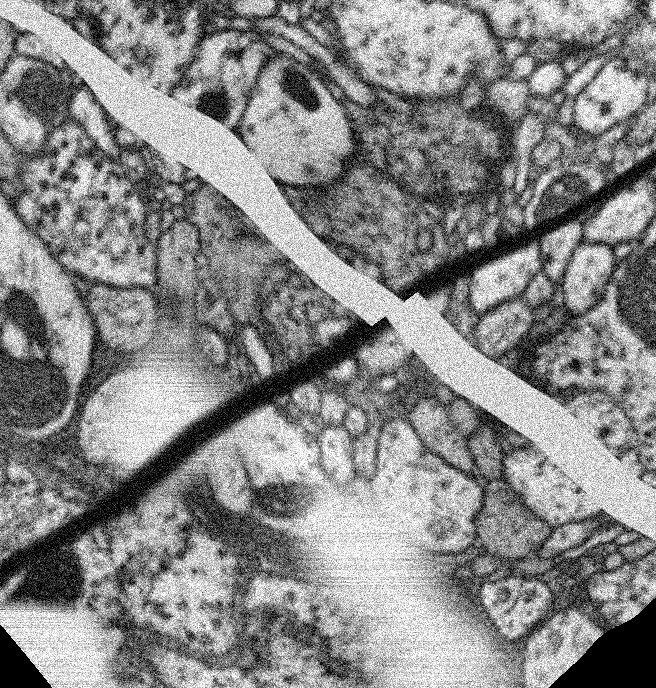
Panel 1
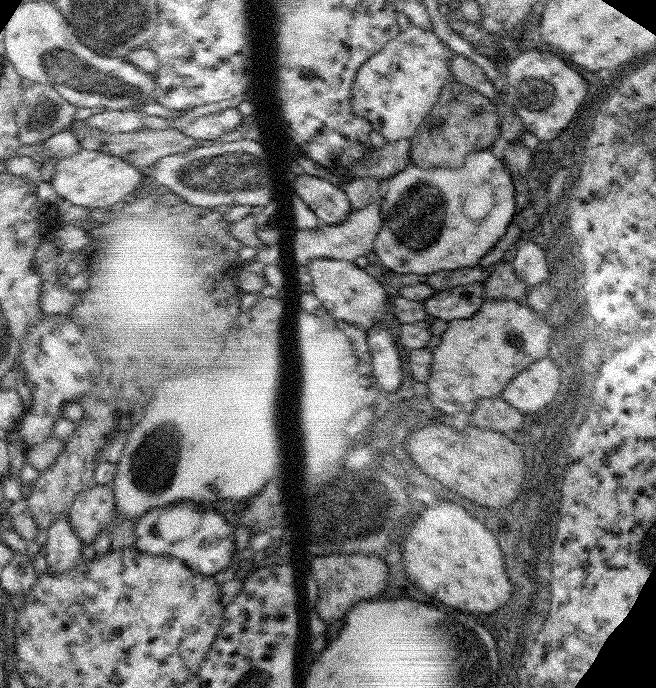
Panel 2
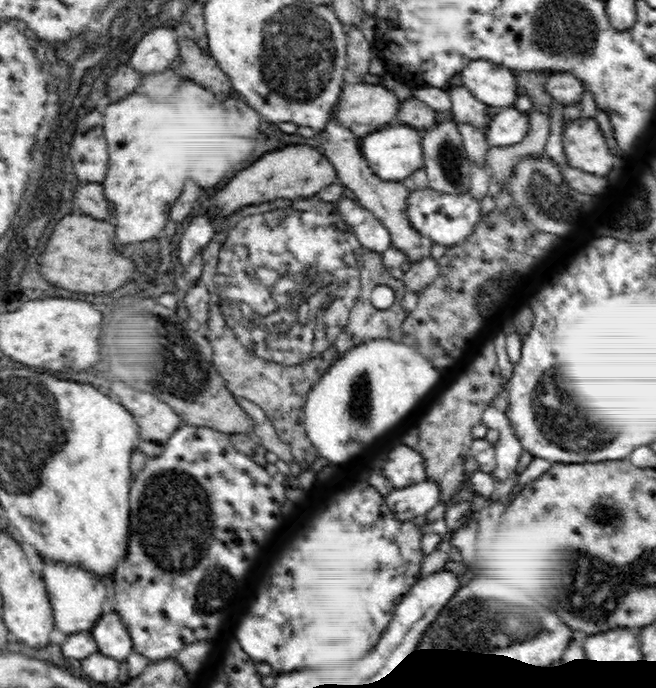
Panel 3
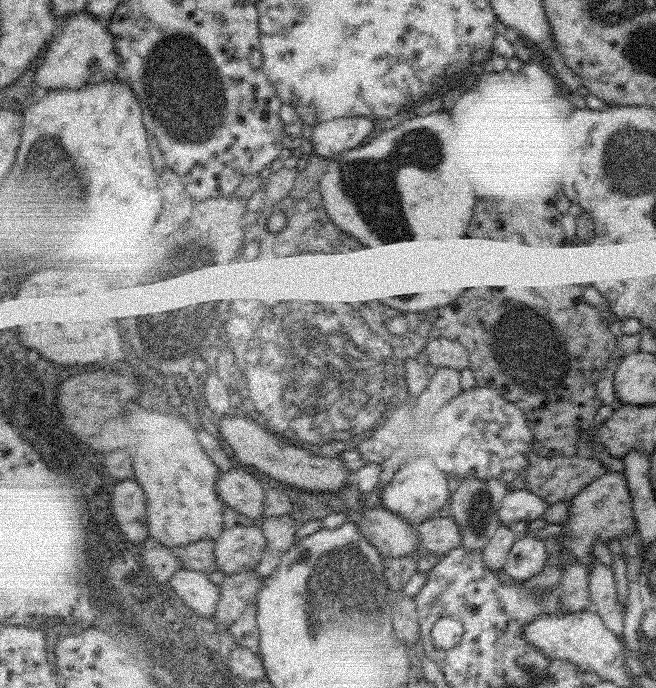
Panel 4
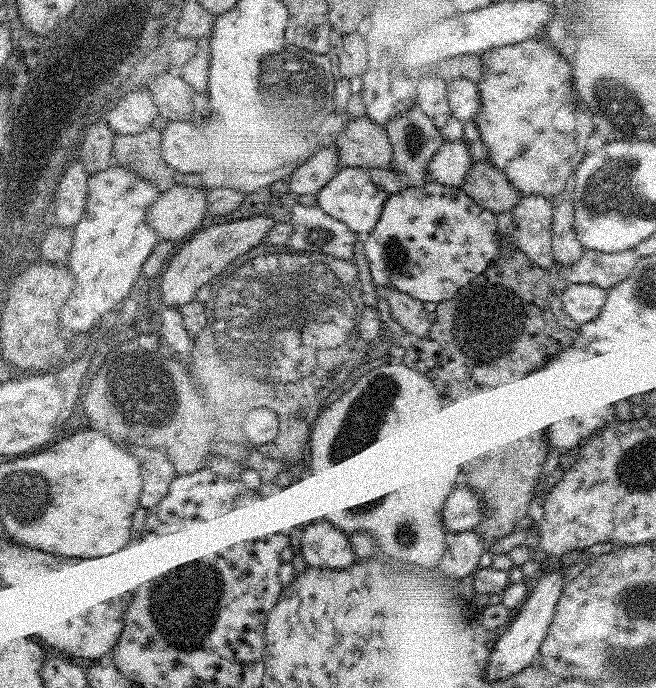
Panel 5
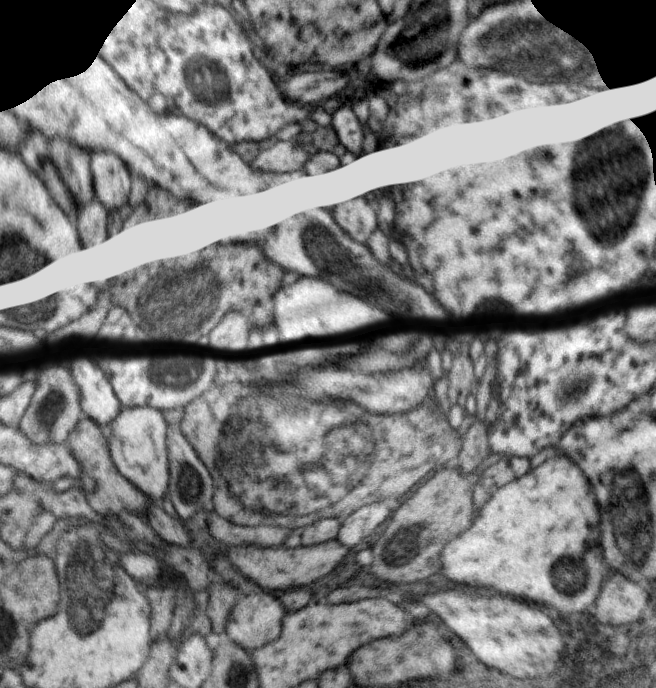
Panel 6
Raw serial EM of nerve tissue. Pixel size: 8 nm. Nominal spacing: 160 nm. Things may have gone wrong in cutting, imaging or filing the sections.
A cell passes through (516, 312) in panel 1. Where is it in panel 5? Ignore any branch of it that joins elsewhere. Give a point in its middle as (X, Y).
(308, 179)

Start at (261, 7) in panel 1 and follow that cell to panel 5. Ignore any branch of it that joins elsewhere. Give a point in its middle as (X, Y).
(461, 556)

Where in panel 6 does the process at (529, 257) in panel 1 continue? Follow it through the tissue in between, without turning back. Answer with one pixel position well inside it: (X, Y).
(138, 448)

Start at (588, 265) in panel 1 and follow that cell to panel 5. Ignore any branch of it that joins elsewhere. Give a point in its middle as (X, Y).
(464, 101)

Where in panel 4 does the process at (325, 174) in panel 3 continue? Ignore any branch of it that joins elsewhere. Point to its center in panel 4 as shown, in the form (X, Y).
(251, 443)

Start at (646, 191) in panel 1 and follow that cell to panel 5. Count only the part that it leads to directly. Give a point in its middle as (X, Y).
(453, 163)

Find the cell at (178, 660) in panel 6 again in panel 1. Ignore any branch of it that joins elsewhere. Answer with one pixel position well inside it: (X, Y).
(336, 446)

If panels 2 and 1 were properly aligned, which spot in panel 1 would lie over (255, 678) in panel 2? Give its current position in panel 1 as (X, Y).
(58, 178)

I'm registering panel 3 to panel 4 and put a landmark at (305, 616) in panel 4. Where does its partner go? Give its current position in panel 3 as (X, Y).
(250, 29)

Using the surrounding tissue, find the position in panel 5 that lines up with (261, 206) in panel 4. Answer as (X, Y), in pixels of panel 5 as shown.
(249, 448)

